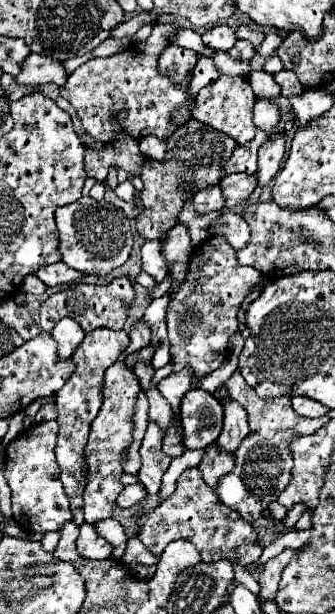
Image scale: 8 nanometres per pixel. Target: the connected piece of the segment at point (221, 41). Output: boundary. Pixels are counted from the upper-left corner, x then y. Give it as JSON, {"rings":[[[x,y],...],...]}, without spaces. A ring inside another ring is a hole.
{"rings":[[[215,25],[203,35],[203,43],[217,51],[229,51],[235,45],[235,41],[237,41],[235,29],[229,25]]]}

